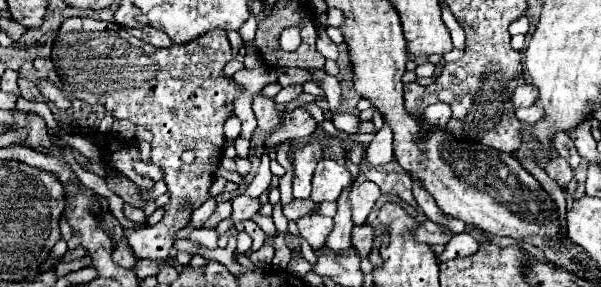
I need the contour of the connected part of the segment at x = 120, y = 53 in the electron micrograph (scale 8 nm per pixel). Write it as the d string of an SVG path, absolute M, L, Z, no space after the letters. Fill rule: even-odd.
M67 18L55 36L51 60L55 64L57 74L61 76L63 92L67 98L71 100L79 98L89 104L101 104L107 108L107 112L113 118L125 118L153 132L151 162L165 170L163 180L169 188L171 202L165 206L167 212L159 224L145 226L145 228L125 228L125 236L137 258L159 260L159 262L169 258L173 236L181 228L185 228L187 222L191 220L191 210L183 210L183 204L191 204L193 208L199 208L209 196L209 188L213 184L213 172L221 164L221 156L223 156L223 144L225 144L223 124L227 118L233 116L233 102L243 92L243 88L233 78L223 74L223 66L229 60L233 60L227 32L211 30L205 36L193 40L191 44L173 44L171 48L155 48L135 38L131 32L117 26L115 22L109 24L93 18ZM185 150L195 152L195 162L189 166L183 164L179 158Z

